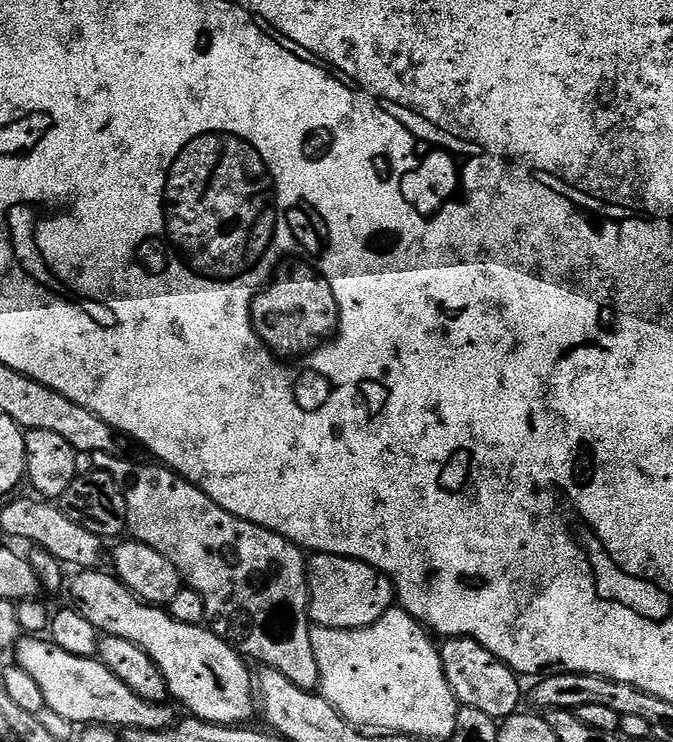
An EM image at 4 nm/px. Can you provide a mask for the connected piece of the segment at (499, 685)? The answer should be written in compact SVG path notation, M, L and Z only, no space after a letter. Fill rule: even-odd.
M448 638L443 643L439 645L442 666L457 701L463 706L474 706L474 710L483 710L498 722L515 716L521 707L519 684L521 681L517 673L494 654L490 654L490 650L483 648L476 640Z

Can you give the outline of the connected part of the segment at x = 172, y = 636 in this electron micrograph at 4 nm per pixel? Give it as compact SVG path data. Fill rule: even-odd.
M80 570L76 577L69 579L66 584L68 592L67 607L73 608L86 622L96 627L96 631L106 636L117 636L126 642L134 642L150 659L162 670L162 678L168 683L169 697L189 708L191 715L198 720L205 720L211 724L226 724L240 726L252 716L254 708L254 672L247 668L245 657L241 656L232 645L221 636L198 624L178 622L163 607L146 604L128 588L125 588L115 575L108 576L101 570Z

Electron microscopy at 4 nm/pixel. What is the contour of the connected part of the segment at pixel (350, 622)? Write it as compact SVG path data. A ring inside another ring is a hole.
M316 554L307 561L306 571L308 574L308 619L313 625L345 630L365 628L378 622L378 618L382 618L382 614L386 614L388 609L393 607L392 581L387 576L380 575L376 569L364 564L361 560L352 560L348 556Z

